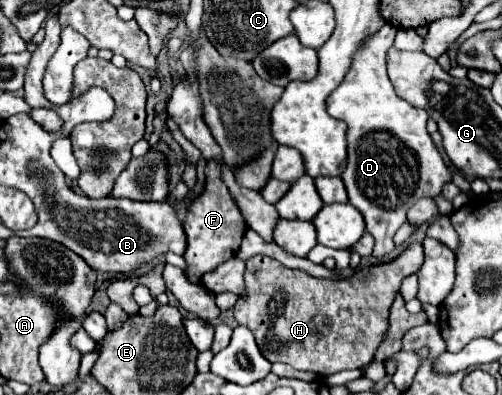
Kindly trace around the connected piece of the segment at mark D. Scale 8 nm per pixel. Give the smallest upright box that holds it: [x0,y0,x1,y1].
[327,24,451,260]

